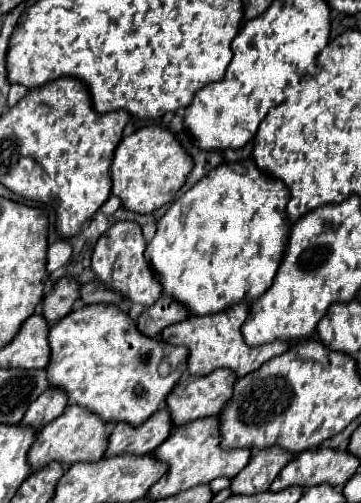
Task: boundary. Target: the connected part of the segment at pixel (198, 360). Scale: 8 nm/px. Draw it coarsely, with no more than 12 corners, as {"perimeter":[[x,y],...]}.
{"perimeter":[[247,304],[189,316],[161,340],[185,346],[187,372],[229,368],[237,378],[283,354],[289,344],[251,348],[241,324]]}

